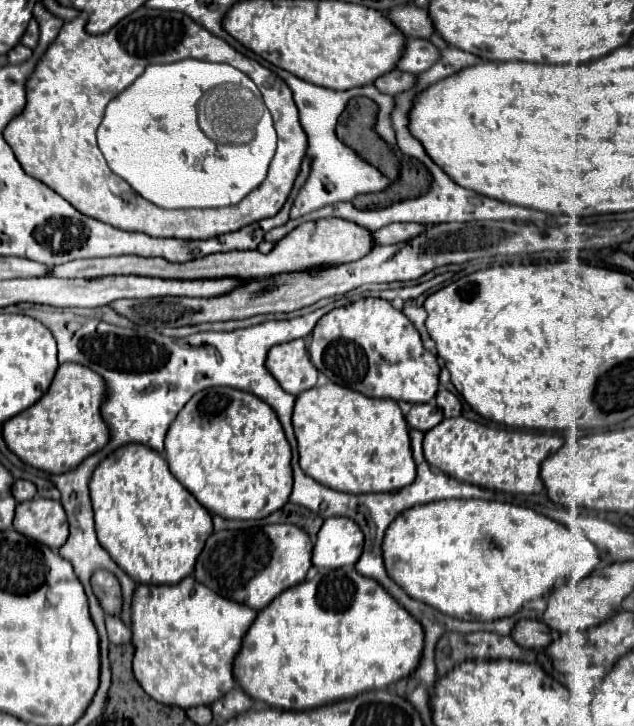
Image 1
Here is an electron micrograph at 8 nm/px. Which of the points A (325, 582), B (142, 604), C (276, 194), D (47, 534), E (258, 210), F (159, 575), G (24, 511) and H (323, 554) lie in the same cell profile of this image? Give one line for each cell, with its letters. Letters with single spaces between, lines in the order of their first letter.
A
B
C E
D G
F
H

